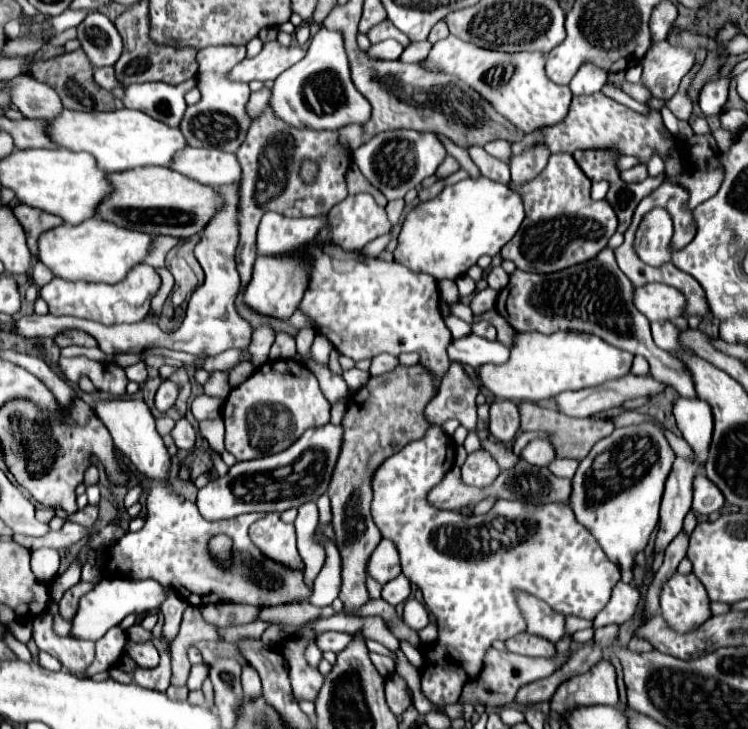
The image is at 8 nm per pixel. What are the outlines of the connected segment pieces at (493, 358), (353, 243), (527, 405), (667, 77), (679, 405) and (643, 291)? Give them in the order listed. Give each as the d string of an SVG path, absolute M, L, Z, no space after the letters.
M467 334L459 340L451 340L449 358L453 362L467 364L471 368L483 366L483 364L503 364L509 360L509 348L501 342L489 342L485 338L479 338L477 334Z
M357 194L357 196L347 196L341 200L329 214L327 222L331 226L331 240L333 244L341 244L345 250L361 250L367 242L375 240L377 236L383 236L391 230L391 222L385 214L385 208L377 206L371 194Z
M521 402L519 404L519 412L521 412L521 430L529 432L529 430L545 430L551 434L551 444L557 450L557 458L575 458L575 460L583 460L587 456L587 452L593 448L595 442L599 442L601 438L609 436L613 432L613 424L603 420L603 418L583 418L583 420L575 420L569 418L565 414L559 414L555 410L543 408L539 404L533 402Z
M665 40L653 42L649 56L641 60L643 74L641 84L659 100L671 100L679 88L681 78L693 68L695 54L677 46L667 44Z
M679 398L673 406L677 428L697 456L705 456L713 434L711 406L701 398Z
M645 284L633 290L633 302L637 310L649 320L669 320L683 316L685 296L665 284Z

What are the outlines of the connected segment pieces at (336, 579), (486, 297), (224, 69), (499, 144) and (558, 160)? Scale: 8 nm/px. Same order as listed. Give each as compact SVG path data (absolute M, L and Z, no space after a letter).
M317 530L315 536L323 542L323 548L327 552L327 560L325 560L325 566L321 568L319 576L315 578L313 596L311 596L309 602L315 604L315 606L329 606L339 594L339 586L341 586L341 558L339 558L339 552L337 552L335 544L325 534L321 534Z
M487 286L485 290L481 290L481 292L477 292L473 296L473 300L471 300L469 306L471 306L473 314L483 314L483 312L495 308L495 300L497 300L497 292Z
M209 46L201 48L197 52L199 62L199 90L201 90L201 102L195 106L189 106L183 120L181 120L181 132L185 136L187 146L193 148L219 148L223 152L237 152L237 148L243 144L245 134L249 130L249 116L245 112L247 100L249 100L249 86L247 84L233 84L227 78L227 72L239 64L245 58L245 46Z
M493 140L493 142L485 144L483 148L485 148L485 152L489 152L491 156L495 156L495 158L503 160L505 164L509 164L509 162L511 162L511 156L509 156L509 144L511 144L511 142L505 142L505 140Z
M551 154L549 164L535 180L531 180L529 184L523 184L521 188L513 188L513 182L509 182L509 188L521 196L527 216L525 216L519 232L515 234L515 238L509 244L505 244L505 248L501 250L501 256L503 256L503 260L515 262L515 266L519 270L551 274L551 272L559 272L563 268L581 264L585 260L591 260L607 246L609 238L617 230L617 216L615 216L611 204L607 200L595 202L589 196L591 180L581 172L581 168L575 164L571 154Z

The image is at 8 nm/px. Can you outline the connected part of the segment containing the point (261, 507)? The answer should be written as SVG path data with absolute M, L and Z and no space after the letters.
M325 424L309 428L293 446L287 450L237 462L229 474L203 486L197 494L197 508L205 520L223 520L239 514L252 512L285 512L287 508L299 508L305 502L317 500L327 492L337 456L341 452L341 426Z

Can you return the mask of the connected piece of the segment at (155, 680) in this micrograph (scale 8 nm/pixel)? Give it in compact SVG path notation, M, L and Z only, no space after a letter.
M161 656L161 662L157 668L151 668L151 670L137 668L133 672L133 680L143 688L165 692L171 684L171 660L169 660L169 656Z

